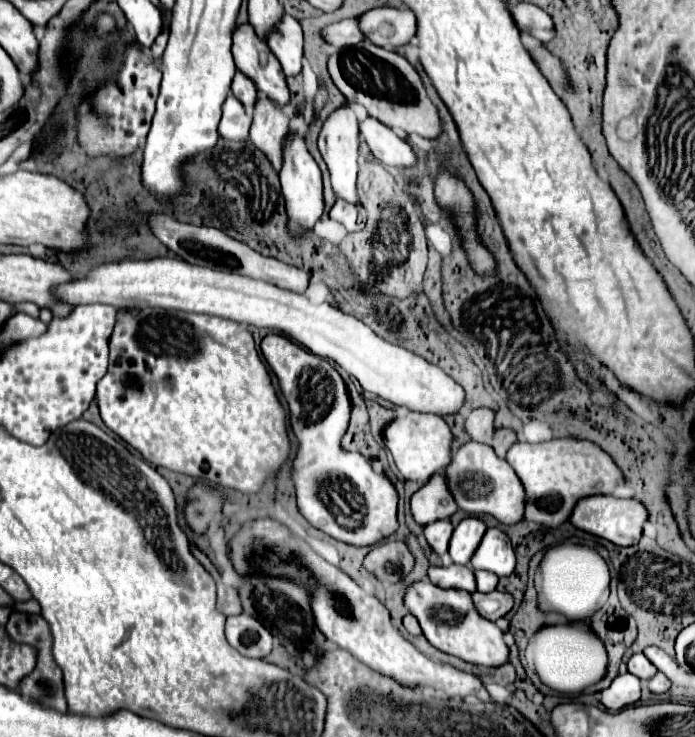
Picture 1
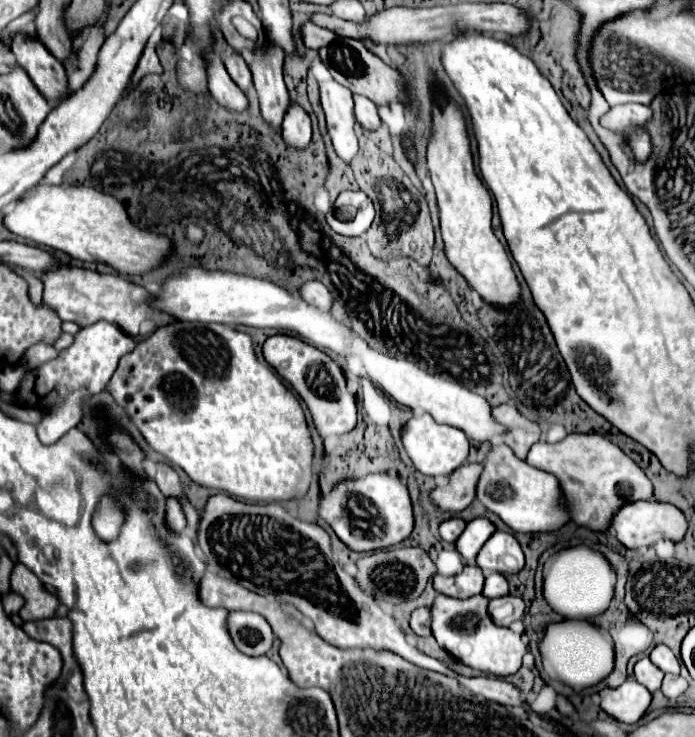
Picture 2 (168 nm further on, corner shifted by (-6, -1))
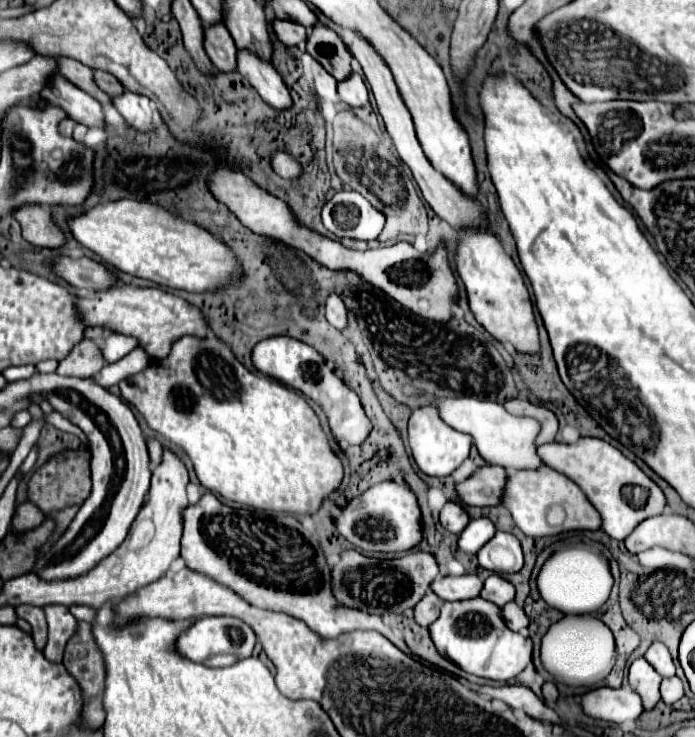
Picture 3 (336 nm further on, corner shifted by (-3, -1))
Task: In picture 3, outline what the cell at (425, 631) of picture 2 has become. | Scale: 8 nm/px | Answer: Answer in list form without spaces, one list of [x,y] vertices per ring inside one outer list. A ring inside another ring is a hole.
[[[427,591],[427,595],[415,607],[415,621],[423,627],[429,627],[439,617],[439,607],[441,599],[433,591]]]

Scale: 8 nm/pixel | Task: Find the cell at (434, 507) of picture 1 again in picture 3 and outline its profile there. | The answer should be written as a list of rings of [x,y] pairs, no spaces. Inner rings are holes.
[[[485,465],[469,479],[457,483],[457,493],[467,505],[477,507],[491,507],[501,503],[501,493],[505,491],[507,471],[503,467]]]

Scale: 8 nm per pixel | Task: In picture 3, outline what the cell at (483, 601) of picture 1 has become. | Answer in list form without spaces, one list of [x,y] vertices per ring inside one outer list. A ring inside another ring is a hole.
[[[513,601],[507,603],[501,611],[503,611],[505,623],[507,623],[509,629],[513,629],[513,631],[521,631],[521,629],[525,629],[525,627],[529,625],[529,617],[527,617],[525,611],[523,611],[521,607],[517,607]]]

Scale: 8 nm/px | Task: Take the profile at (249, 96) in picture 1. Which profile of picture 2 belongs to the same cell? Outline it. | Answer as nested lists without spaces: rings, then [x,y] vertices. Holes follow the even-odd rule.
[[[232,53],[232,55],[224,61],[224,65],[228,67],[228,73],[230,73],[232,81],[234,81],[242,91],[248,91],[248,89],[252,87],[252,73],[250,73],[250,67],[248,67],[248,63],[244,61],[242,55]]]

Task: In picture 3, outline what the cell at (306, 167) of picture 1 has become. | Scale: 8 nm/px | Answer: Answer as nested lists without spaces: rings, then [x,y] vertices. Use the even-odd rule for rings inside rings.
[[[247,49],[237,51],[237,71],[249,79],[249,83],[255,87],[255,91],[275,109],[289,109],[291,97],[289,91],[281,79],[281,75],[275,71],[273,63],[257,57],[255,53]]]

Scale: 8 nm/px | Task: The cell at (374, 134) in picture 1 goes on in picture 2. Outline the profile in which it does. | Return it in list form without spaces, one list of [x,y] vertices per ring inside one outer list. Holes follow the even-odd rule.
[[[354,95],[354,105],[356,105],[358,123],[368,131],[376,131],[380,127],[380,123],[382,123],[378,113],[376,113],[376,105],[370,99],[362,97],[362,95]]]

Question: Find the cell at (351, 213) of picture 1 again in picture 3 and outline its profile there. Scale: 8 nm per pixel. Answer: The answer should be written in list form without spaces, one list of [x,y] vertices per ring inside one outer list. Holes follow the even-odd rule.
[[[357,191],[335,193],[325,203],[321,217],[333,235],[361,241],[377,239],[385,227],[385,215]]]

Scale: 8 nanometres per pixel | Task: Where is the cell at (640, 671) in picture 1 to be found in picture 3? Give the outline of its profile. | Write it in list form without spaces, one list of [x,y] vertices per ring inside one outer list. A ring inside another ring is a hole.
[[[639,657],[631,663],[629,685],[641,697],[645,711],[655,709],[655,705],[659,703],[659,699],[661,699],[659,683],[661,683],[661,675],[643,657]]]

